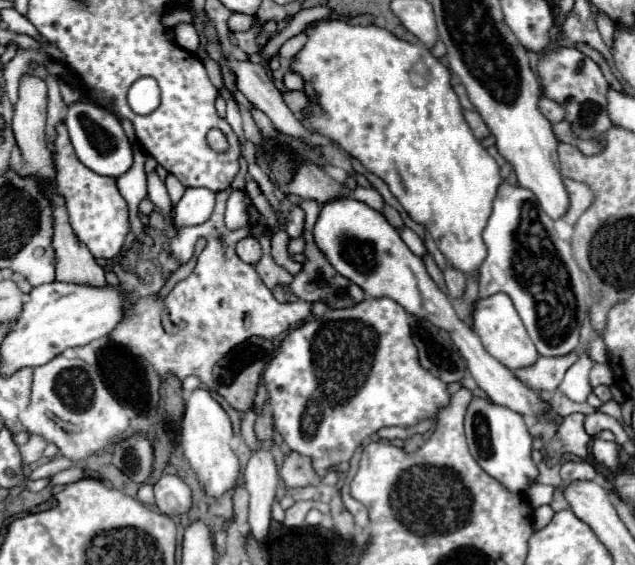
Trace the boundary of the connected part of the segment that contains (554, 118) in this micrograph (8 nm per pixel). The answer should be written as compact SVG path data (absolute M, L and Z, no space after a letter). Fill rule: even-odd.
M539 99L539 111L551 121L551 123L557 123L557 121L561 121L563 119L563 109L555 103L555 101L551 101L551 99Z

